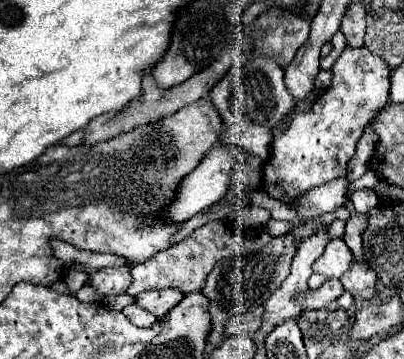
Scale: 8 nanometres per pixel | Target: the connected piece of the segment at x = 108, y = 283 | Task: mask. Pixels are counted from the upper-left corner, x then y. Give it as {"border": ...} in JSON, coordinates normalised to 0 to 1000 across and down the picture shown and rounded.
{"border":[[[319,744],[250,749],[220,772],[220,788],[255,822],[295,822],[314,811],[324,788],[324,760]]]}

